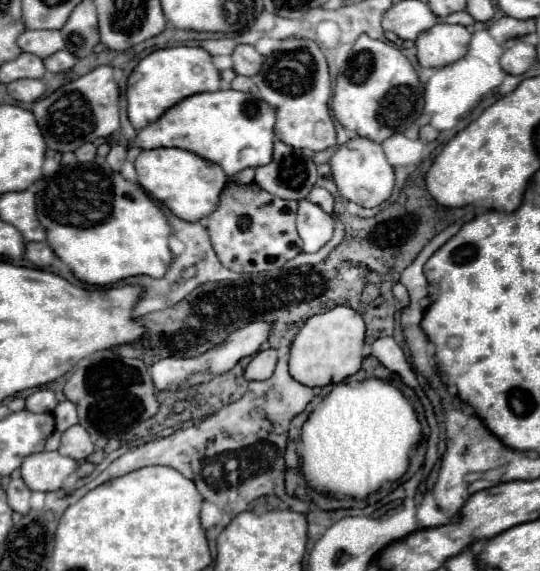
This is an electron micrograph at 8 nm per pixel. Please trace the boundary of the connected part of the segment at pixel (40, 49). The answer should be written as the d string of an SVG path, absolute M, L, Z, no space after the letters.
M24 31L18 39L18 45L24 53L38 55L40 59L46 59L64 49L60 31Z

